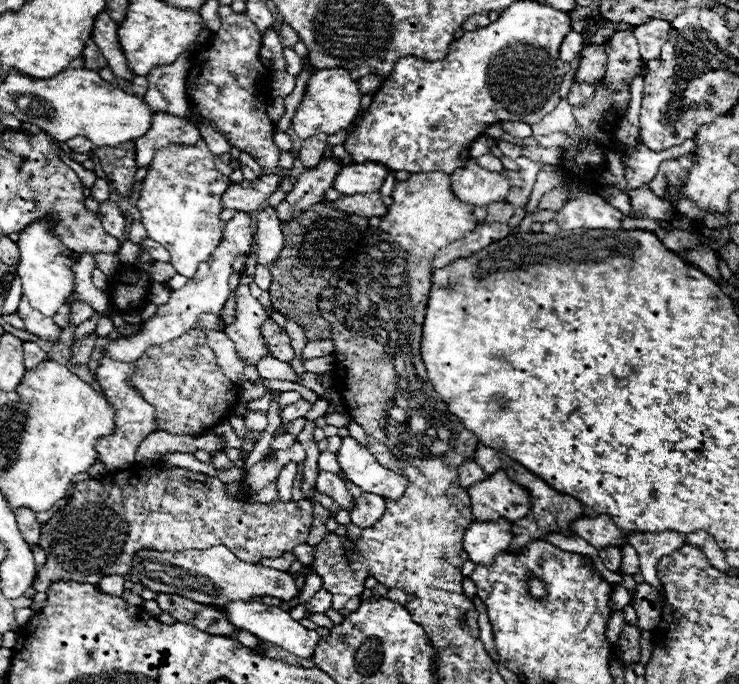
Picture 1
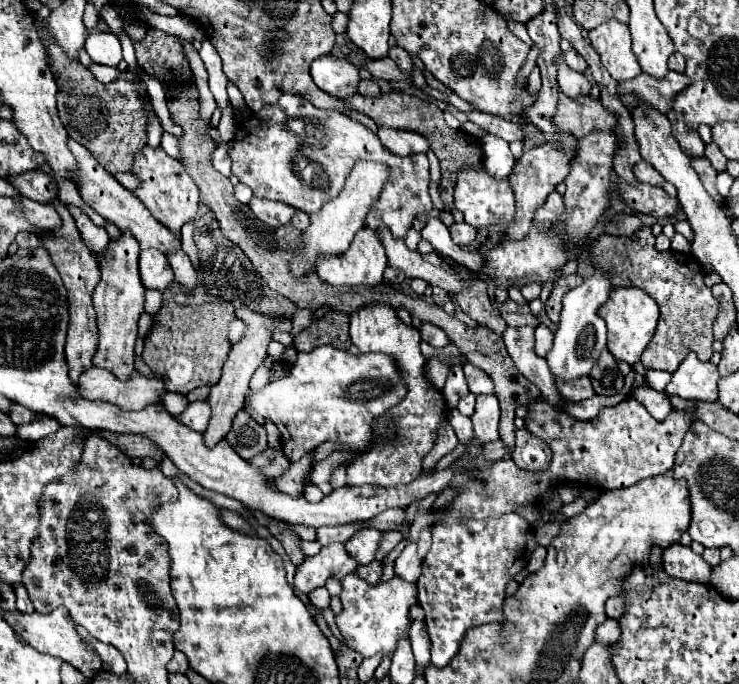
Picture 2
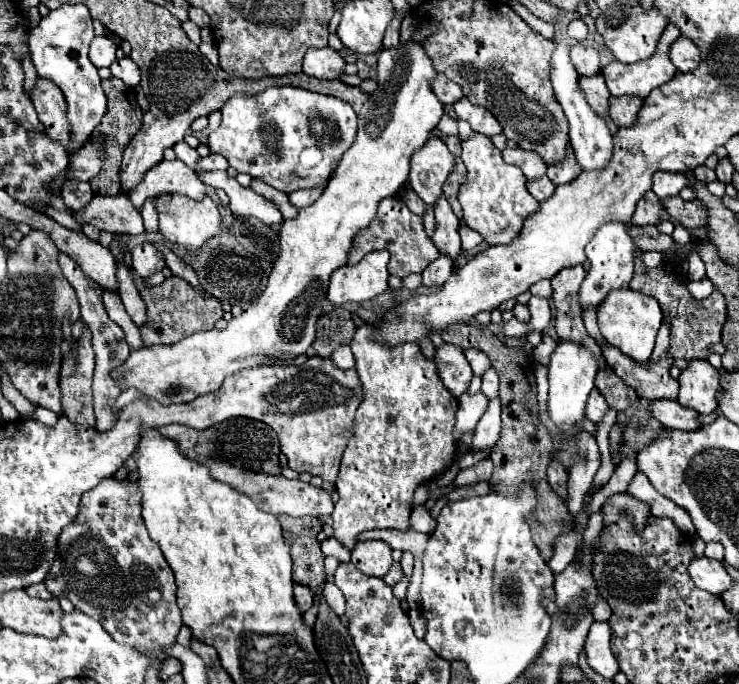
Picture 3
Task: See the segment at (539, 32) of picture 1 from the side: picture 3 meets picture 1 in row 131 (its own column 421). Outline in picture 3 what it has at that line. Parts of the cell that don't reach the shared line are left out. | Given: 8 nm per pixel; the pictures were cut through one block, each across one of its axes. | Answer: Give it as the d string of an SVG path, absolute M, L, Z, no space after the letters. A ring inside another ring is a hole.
M364 324L354 334L350 348L356 358L356 372L364 388L364 400L358 406L352 428L354 436L344 450L336 478L336 490L340 498L334 504L332 528L334 538L352 550L358 542L358 534L364 530L394 528L406 532L412 528L410 512L416 488L444 474L458 458L458 440L454 438L458 400L444 388L434 360L424 358L418 344L400 344L398 348L386 348L372 340L372 326Z

